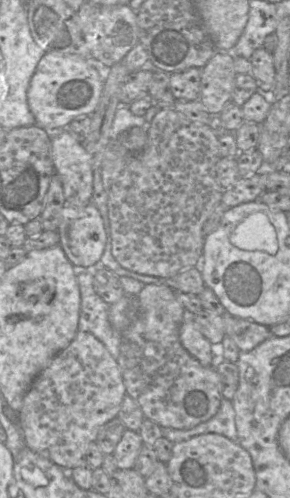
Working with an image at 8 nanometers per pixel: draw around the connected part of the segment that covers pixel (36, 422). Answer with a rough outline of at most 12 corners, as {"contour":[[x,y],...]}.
{"contour":[[78,331],[18,414],[33,452],[70,471],[117,417],[117,360]]}

